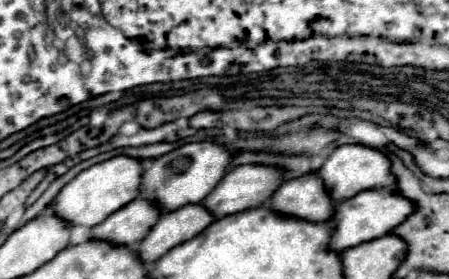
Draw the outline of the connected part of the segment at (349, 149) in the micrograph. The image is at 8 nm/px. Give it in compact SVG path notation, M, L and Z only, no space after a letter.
M344 144L344 146L338 146L328 156L328 160L320 168L320 176L322 176L330 196L336 202L342 202L342 200L354 198L356 194L360 194L364 190L392 186L392 162L384 152L380 152L376 148L368 148L362 144Z

